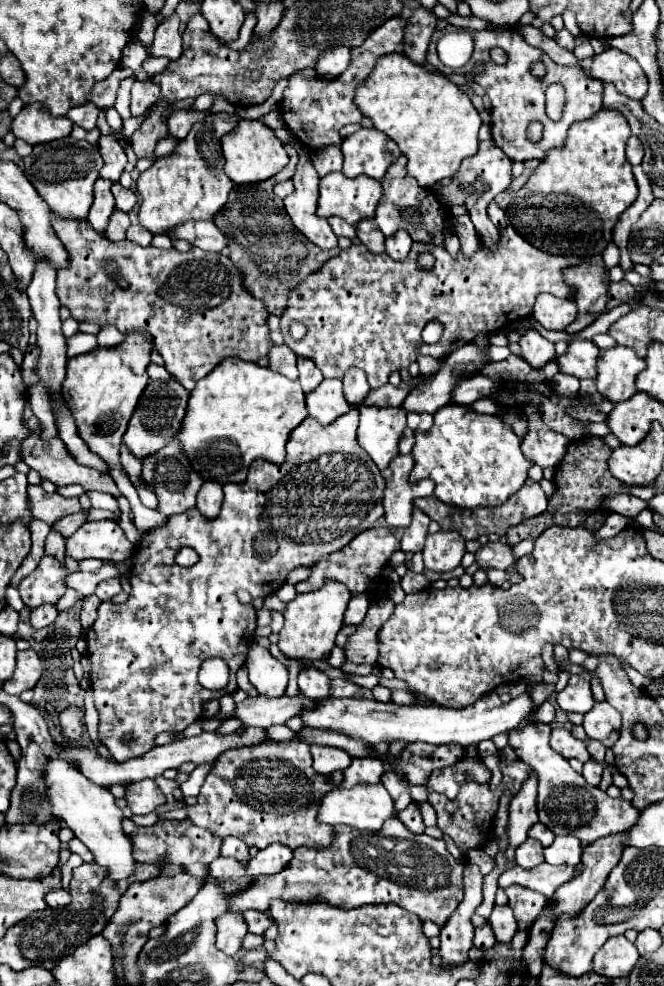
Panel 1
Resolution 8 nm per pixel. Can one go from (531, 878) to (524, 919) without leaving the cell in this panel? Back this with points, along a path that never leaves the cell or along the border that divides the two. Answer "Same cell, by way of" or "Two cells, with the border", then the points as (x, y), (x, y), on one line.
Two cells, with the border (505, 889), (518, 885), (538, 891), (549, 899)

